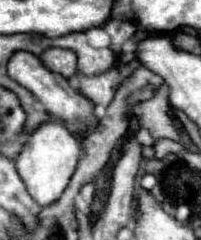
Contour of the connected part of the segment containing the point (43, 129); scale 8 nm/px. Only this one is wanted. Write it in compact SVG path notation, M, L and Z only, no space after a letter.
M42 122L32 134L28 134L26 144L22 146L22 150L16 158L16 170L18 170L20 178L24 180L30 196L40 206L48 206L62 196L62 192L66 190L66 186L70 182L70 176L76 170L80 152L82 152L82 146L68 132L68 128L62 126L60 122Z

